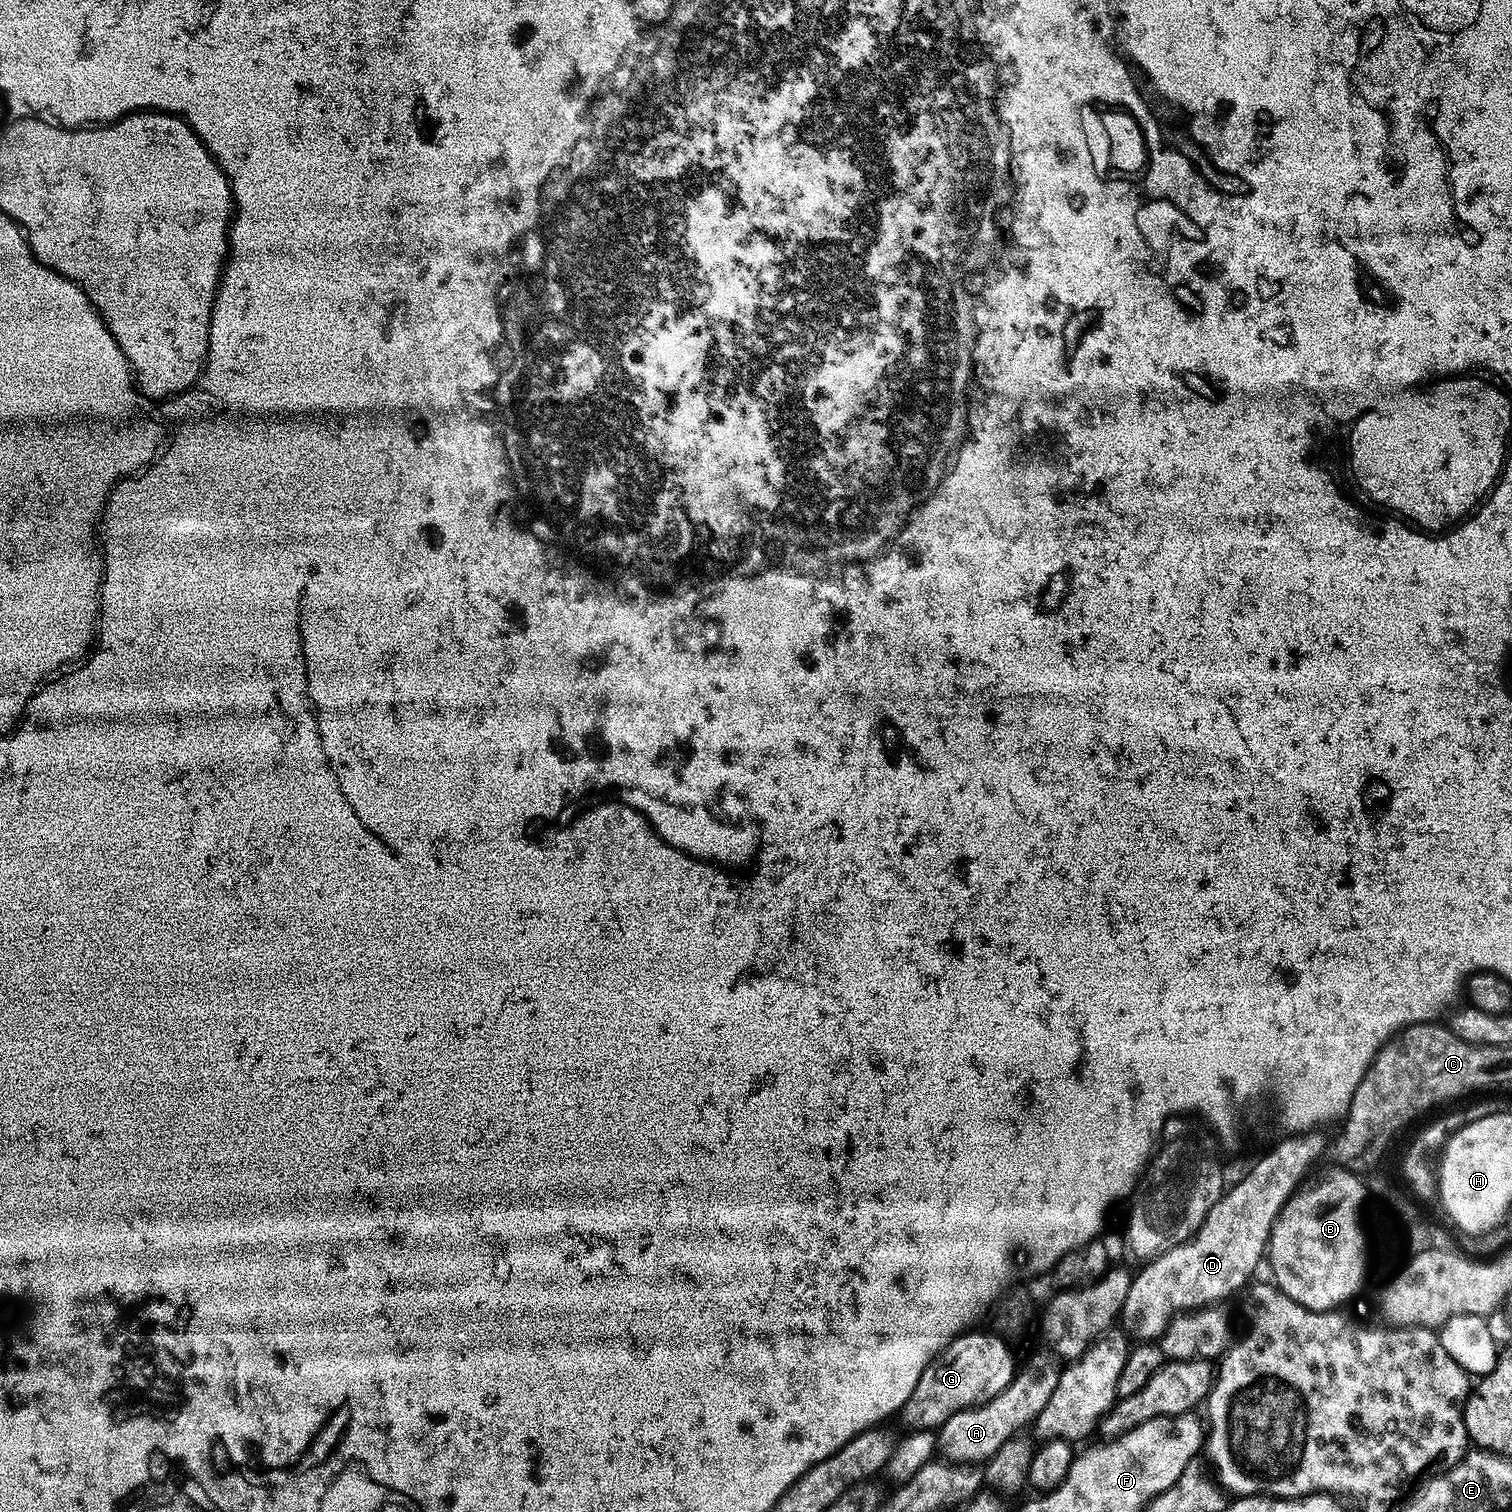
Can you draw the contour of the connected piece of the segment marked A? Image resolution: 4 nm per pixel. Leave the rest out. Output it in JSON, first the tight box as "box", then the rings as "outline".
{"box":[938,1350,1062,1462],"outline":[[[1045,1350],[1034,1353],[1025,1364],[1023,1361],[1019,1365],[1016,1376],[1010,1386],[1002,1390],[1002,1394],[946,1418],[946,1422],[938,1429],[939,1451],[952,1462],[987,1462],[998,1446],[1002,1446],[1002,1442],[1035,1421],[1046,1402],[1050,1402],[1050,1394],[1054,1394],[1054,1386],[1058,1386],[1061,1371],[1062,1364],[1055,1352]]]}

